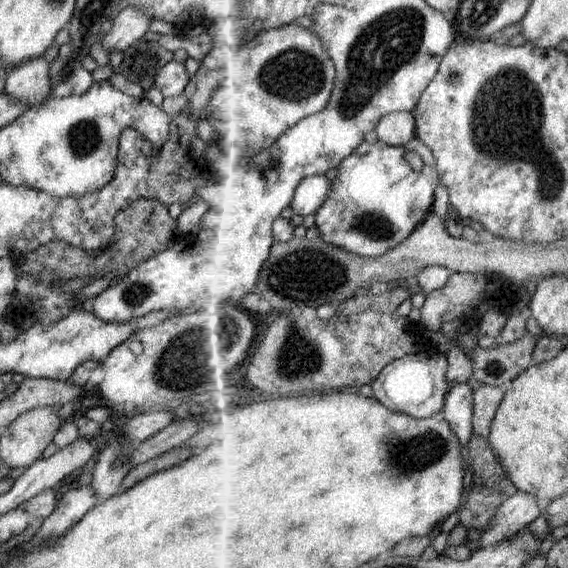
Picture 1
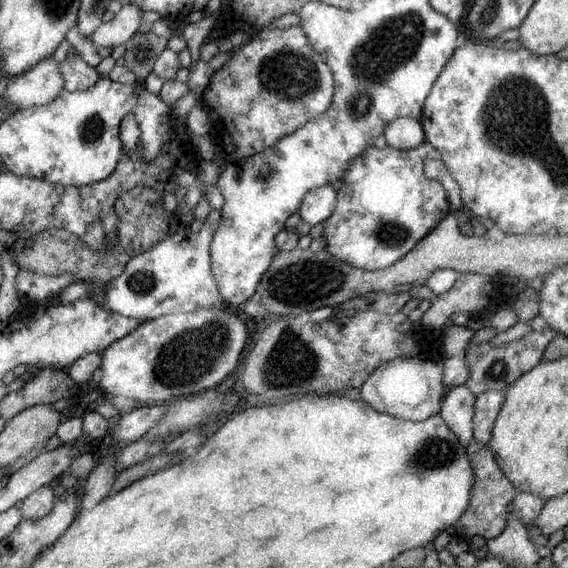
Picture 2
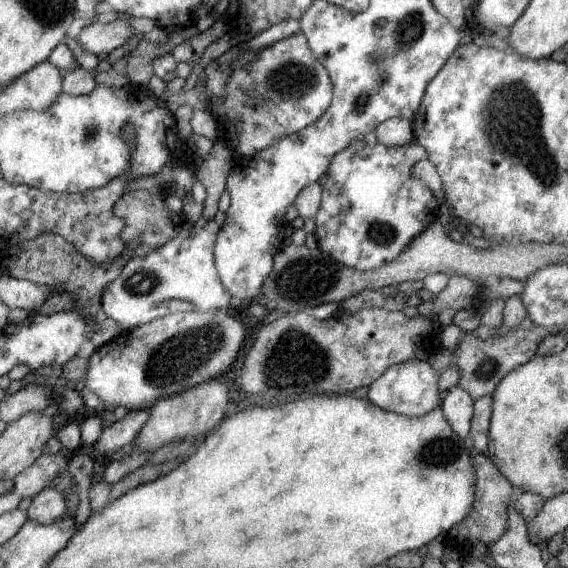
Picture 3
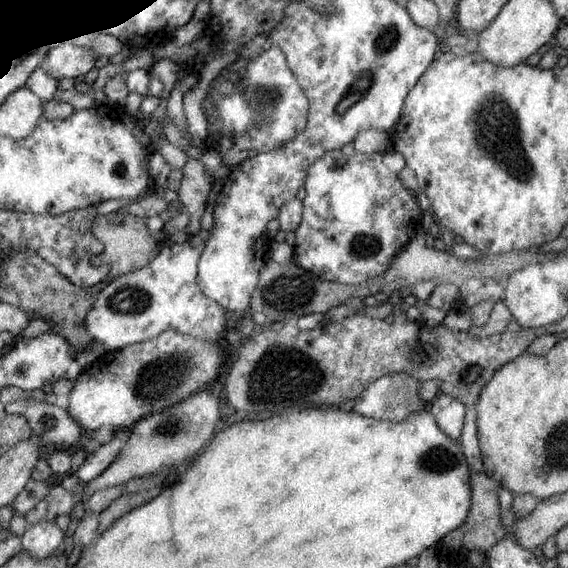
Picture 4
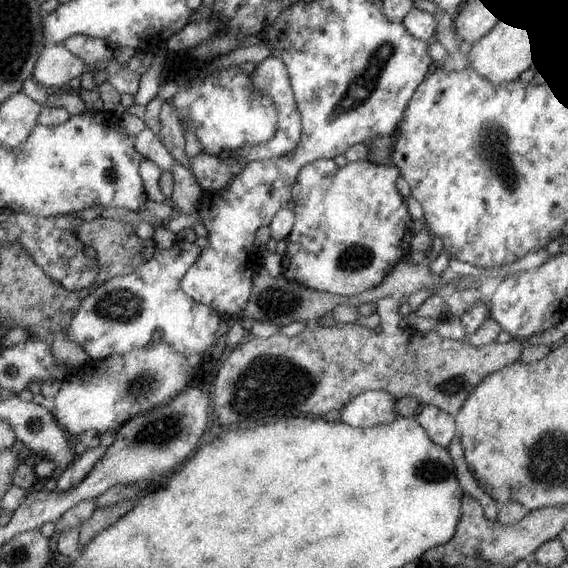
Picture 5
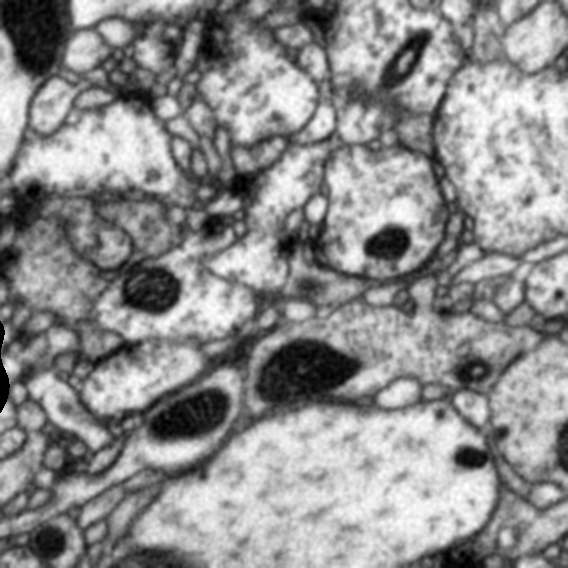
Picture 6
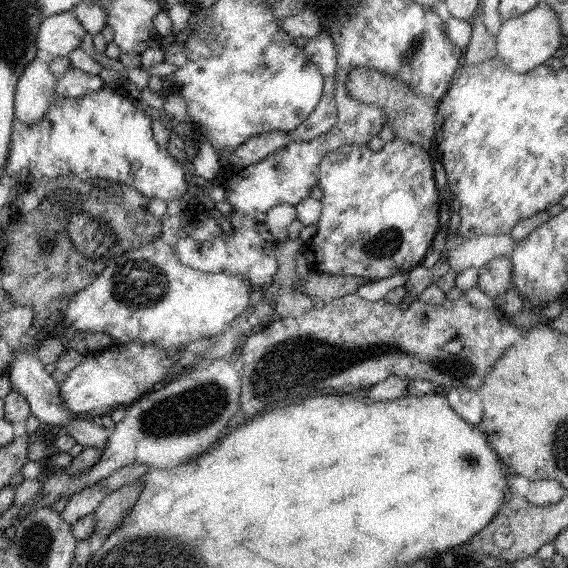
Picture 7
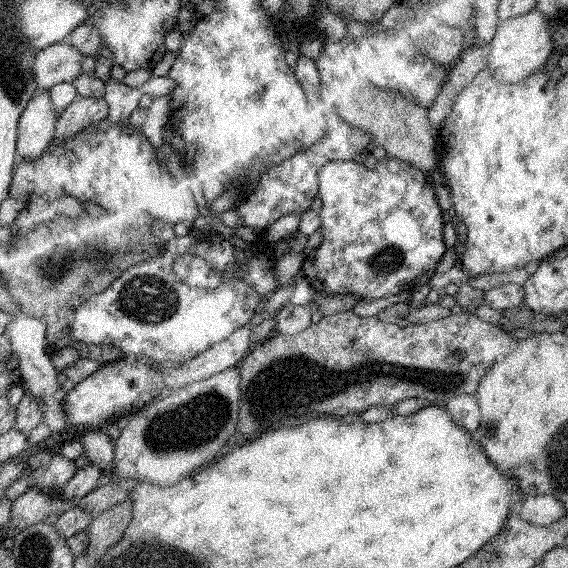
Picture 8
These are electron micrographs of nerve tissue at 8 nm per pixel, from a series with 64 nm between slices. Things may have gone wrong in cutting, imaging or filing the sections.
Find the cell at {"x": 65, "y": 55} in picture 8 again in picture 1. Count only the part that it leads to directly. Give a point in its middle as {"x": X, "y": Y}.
{"x": 131, "y": 25}

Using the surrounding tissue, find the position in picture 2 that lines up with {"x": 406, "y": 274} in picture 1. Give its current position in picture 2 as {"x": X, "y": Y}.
{"x": 413, "y": 278}

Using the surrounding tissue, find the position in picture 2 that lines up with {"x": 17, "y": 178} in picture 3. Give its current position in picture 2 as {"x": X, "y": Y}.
{"x": 21, "y": 172}

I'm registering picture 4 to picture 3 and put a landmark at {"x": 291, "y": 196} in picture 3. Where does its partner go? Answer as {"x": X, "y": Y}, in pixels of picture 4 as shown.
{"x": 273, "y": 210}

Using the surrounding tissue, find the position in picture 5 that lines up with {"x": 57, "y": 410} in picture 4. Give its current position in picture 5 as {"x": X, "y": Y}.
{"x": 45, "y": 414}

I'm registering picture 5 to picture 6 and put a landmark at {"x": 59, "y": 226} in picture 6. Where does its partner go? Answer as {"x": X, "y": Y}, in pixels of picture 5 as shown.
{"x": 25, "y": 244}

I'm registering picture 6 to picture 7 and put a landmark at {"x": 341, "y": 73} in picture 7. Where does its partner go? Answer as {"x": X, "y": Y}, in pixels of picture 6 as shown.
{"x": 336, "y": 82}

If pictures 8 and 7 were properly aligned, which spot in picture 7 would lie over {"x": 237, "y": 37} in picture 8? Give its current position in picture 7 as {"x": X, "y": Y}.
{"x": 236, "y": 25}

